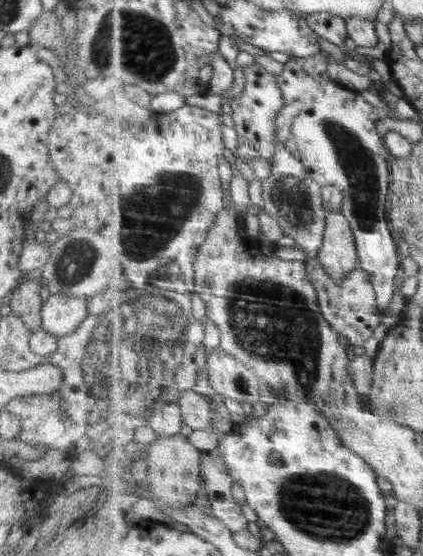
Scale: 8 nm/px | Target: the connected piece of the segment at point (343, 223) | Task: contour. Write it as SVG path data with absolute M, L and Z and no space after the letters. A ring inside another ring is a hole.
M343 212L330 214L320 256L327 272L343 282L350 272L359 268L360 256L352 222Z

